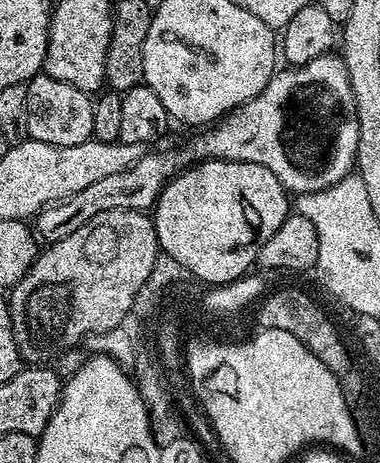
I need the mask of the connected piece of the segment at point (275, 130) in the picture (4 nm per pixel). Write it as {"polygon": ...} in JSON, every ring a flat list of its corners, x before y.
{"polygon":[[334,53,322,54,317,60,309,60,304,66,276,69,271,75,269,84,265,84,262,92,245,104,236,106,229,114,224,114,210,128,204,129,192,142,179,146,176,150,167,150,164,154,144,153,142,160,125,172,113,172,113,176,105,176,105,180,97,180,89,184,77,196,69,196,65,200,55,202,40,210,34,219,33,226,38,237,50,244,77,232,81,224,93,220,97,212,106,210,141,210,150,211,154,207,159,193,176,174,188,169,192,164,218,160,220,162,248,162,261,164,281,180,281,184,292,195,312,194,339,181,356,169,359,157,359,113,355,107,355,97,351,87,351,74,347,70,346,61]]}

